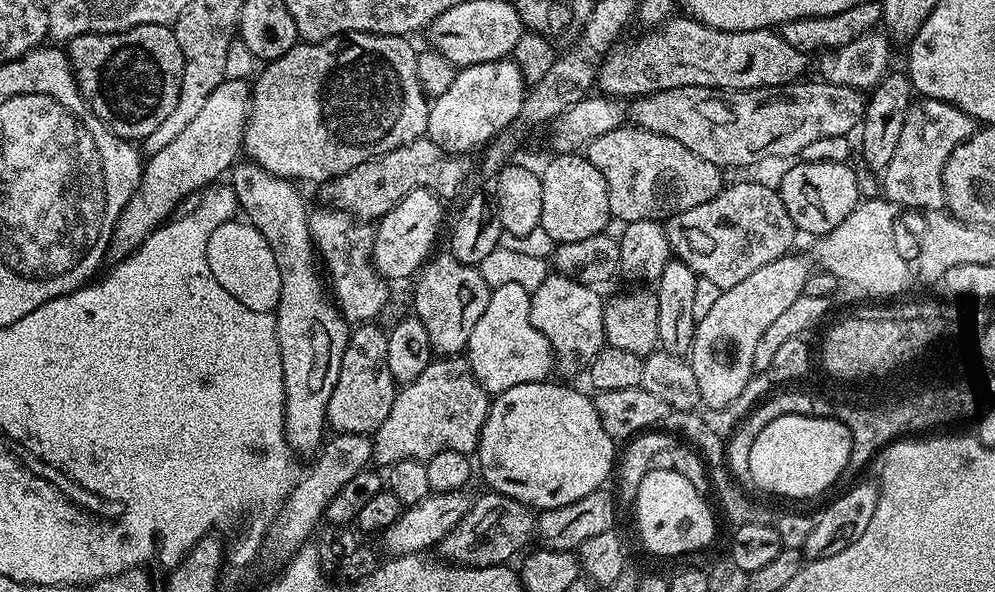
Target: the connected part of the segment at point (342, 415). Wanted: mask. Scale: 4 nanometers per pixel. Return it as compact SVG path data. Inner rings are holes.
M364 322L351 329L346 354L342 354L338 383L334 385L334 394L330 394L330 406L326 406L326 424L333 433L375 434L378 426L386 422L390 406L394 406L398 385L386 362L388 333L378 325L376 322Z

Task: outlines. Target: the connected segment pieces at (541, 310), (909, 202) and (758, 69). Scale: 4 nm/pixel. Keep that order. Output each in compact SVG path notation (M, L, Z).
M549 274L530 295L530 322L550 342L554 364L564 372L576 372L592 363L606 346L602 314L604 300L597 289L569 276Z
M925 99L922 103L914 102L908 107L906 126L902 126L894 158L890 158L890 166L886 166L882 173L882 196L901 209L921 208L921 213L927 214L939 212L945 207L942 182L944 167L956 147L969 140L972 133L977 131L978 124L963 109L952 104L933 99Z
M684 14L678 16L665 20L659 26L649 27L645 31L648 33L638 37L633 44L624 44L621 48L613 47L599 62L599 91L617 98L648 96L651 92L661 92L678 86L706 86L744 92L747 88L773 88L779 84L791 84L805 75L803 72L808 68L809 57L794 50L794 46L782 39L779 31L759 28L727 32L706 26Z

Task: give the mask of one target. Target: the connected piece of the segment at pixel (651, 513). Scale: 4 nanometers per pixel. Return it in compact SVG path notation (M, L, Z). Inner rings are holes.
M652 467L638 487L634 503L641 542L656 556L680 556L706 547L716 536L716 520L704 499L705 493L694 490L694 485L682 474Z

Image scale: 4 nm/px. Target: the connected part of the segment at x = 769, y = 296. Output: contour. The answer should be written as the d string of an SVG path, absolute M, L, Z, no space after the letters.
M789 254L774 262L766 262L766 266L742 278L738 286L723 289L706 318L696 321L690 363L694 378L698 378L698 394L705 409L726 406L742 394L742 386L746 386L754 374L754 348L761 341L762 334L785 309L804 295L810 267L796 255Z

